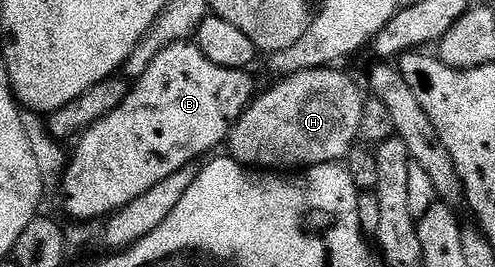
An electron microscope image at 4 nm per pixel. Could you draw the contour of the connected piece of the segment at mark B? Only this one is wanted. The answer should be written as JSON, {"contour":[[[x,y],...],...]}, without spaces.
{"contour":[[[183,41],[183,42],[174,43],[162,49],[162,51],[158,53],[158,57],[154,57],[153,61],[150,62],[149,68],[146,69],[144,73],[142,73],[139,79],[135,80],[135,82],[131,84],[129,93],[127,97],[125,97],[124,100],[122,101],[122,105],[118,105],[118,109],[114,109],[114,113],[110,113],[106,117],[102,117],[102,121],[98,121],[92,127],[89,127],[87,131],[83,132],[83,134],[81,134],[79,138],[75,140],[75,143],[77,142],[76,148],[74,148],[73,151],[70,151],[70,158],[67,160],[66,166],[64,169],[64,174],[62,176],[62,184],[64,183],[64,211],[66,214],[69,215],[70,217],[69,220],[93,221],[92,219],[96,217],[100,217],[100,216],[101,218],[107,217],[111,215],[112,212],[119,211],[120,208],[126,206],[126,204],[129,203],[130,201],[134,201],[134,197],[142,197],[142,193],[146,193],[146,189],[150,189],[154,185],[158,185],[158,181],[166,181],[166,177],[170,177],[170,173],[178,173],[178,169],[182,169],[185,165],[187,165],[187,163],[196,163],[197,160],[199,160],[198,158],[199,155],[205,154],[204,156],[207,156],[209,153],[212,153],[212,152],[207,153],[207,151],[214,150],[215,147],[219,145],[219,143],[221,146],[221,144],[223,144],[225,140],[227,140],[228,132],[232,130],[233,123],[235,123],[236,120],[240,118],[240,114],[242,114],[242,112],[245,109],[247,109],[249,103],[252,102],[254,96],[257,94],[258,88],[256,88],[255,85],[252,84],[252,79],[250,76],[248,76],[248,74],[249,72],[247,70],[235,71],[234,69],[226,69],[222,65],[214,65],[214,61],[210,61],[209,59],[207,59],[207,57],[204,56],[202,52],[200,52],[199,46],[197,46],[197,44],[192,41]]]}

